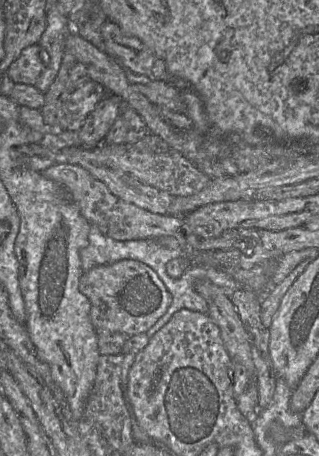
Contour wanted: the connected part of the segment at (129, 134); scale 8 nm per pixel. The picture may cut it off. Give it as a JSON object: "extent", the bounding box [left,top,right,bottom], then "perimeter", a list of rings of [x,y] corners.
{"extent":[104,105,149,143],"perimeter":[[[125,105],[110,128],[104,143],[134,143],[145,137],[149,129],[142,117],[131,107]]]}

